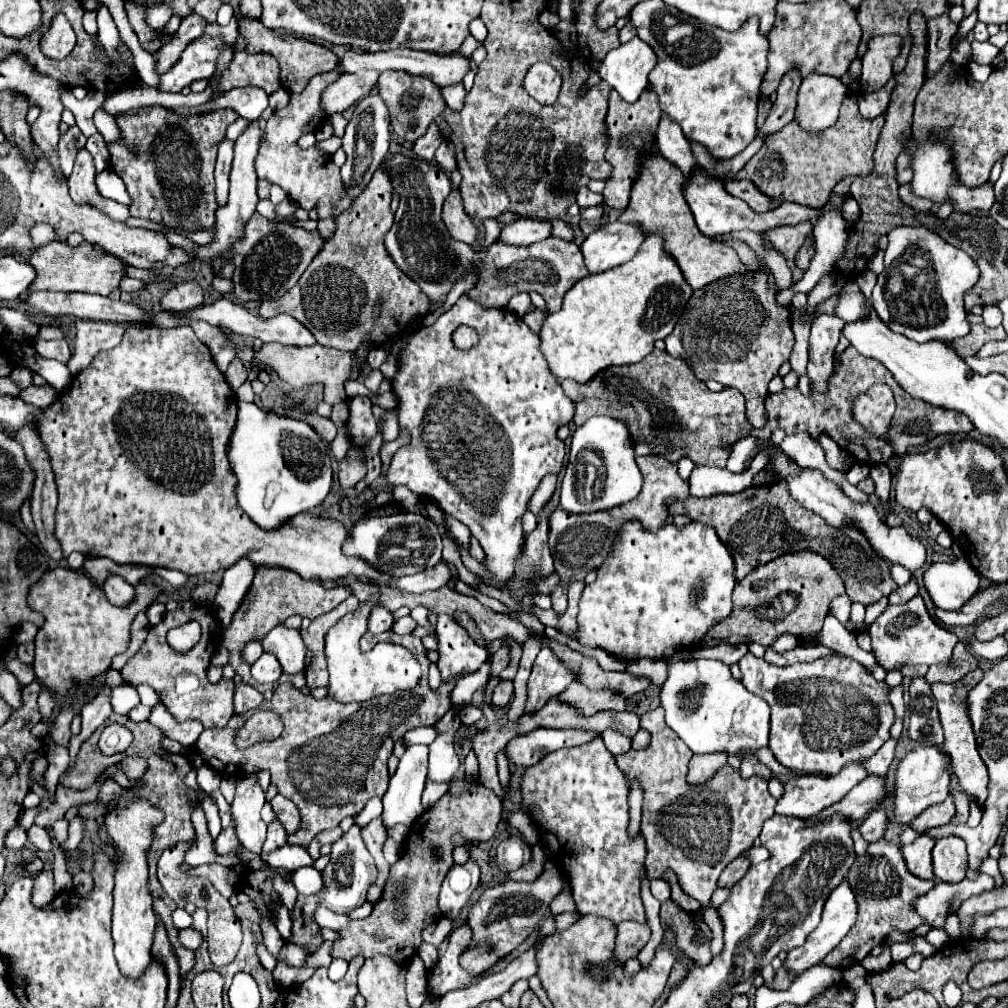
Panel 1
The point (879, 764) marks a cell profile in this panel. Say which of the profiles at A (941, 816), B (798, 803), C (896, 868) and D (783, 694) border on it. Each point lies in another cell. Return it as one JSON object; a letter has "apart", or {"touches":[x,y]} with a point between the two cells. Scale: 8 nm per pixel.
{"A":"apart","B":{"touches":[864,769]},"C":"apart","D":{"touches":[875,752]}}

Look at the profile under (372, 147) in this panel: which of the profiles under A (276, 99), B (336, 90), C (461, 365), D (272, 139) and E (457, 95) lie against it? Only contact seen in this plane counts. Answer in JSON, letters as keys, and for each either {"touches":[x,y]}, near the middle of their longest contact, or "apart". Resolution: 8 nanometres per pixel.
{"A":"apart","B":{"touches":[364,96]},"C":"apart","D":{"touches":[341,186]},"E":"apart"}

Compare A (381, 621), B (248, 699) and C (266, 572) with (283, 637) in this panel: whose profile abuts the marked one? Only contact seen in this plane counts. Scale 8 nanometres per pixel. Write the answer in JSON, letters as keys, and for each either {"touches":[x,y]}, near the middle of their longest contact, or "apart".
{"A":"apart","B":"apart","C":{"touches":[270,630]}}

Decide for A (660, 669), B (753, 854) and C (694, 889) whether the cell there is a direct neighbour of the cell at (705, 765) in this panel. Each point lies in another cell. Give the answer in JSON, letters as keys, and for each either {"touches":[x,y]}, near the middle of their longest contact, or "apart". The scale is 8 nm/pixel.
{"A":"apart","B":"apart","C":{"touches":[687,770]}}

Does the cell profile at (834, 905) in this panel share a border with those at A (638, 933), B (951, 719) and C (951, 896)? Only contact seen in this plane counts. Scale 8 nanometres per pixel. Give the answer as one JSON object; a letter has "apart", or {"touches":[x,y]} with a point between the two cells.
{"A":"apart","B":"apart","C":"apart"}

